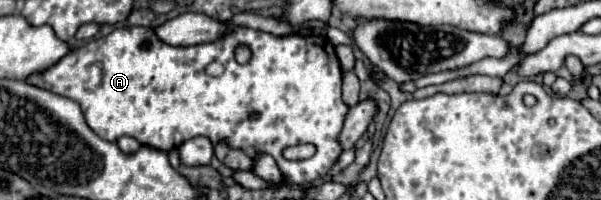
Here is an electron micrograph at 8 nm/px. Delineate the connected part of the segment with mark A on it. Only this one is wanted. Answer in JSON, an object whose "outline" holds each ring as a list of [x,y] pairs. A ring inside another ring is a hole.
{"outline":[[[228,22],[228,30],[214,42],[176,48],[164,44],[152,28],[120,28],[76,48],[52,68],[32,74],[28,82],[78,102],[88,126],[108,142],[116,142],[120,136],[132,136],[144,146],[170,152],[178,148],[180,142],[206,136],[214,146],[226,142],[230,148],[244,150],[250,156],[274,156],[288,184],[310,184],[326,176],[342,154],[338,136],[348,104],[342,100],[342,68],[334,44],[326,36],[274,36]],[[240,44],[252,50],[252,60],[248,64],[238,64],[234,60],[234,50]],[[252,114],[258,114],[258,118],[252,120]],[[300,144],[316,146],[316,154],[308,160],[286,160],[282,156],[284,148]]]}

